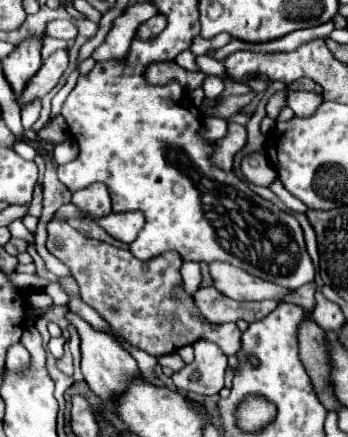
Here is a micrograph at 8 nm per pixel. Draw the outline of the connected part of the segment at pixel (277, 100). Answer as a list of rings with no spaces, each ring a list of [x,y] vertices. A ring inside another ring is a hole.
[[[285,91],[273,93],[273,97],[267,103],[267,117],[277,117],[281,107],[285,107]]]

